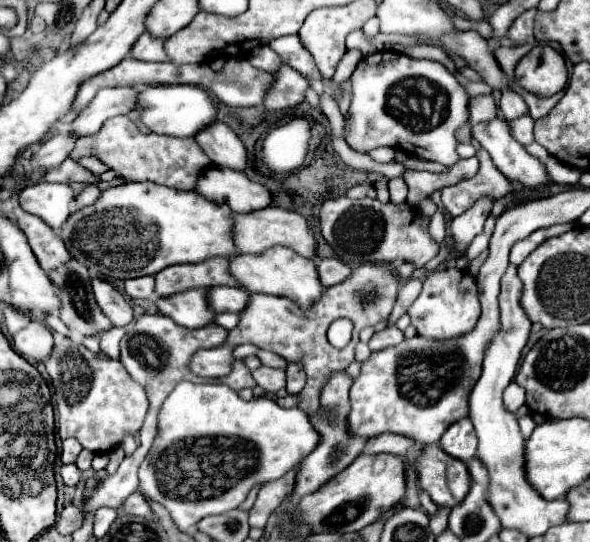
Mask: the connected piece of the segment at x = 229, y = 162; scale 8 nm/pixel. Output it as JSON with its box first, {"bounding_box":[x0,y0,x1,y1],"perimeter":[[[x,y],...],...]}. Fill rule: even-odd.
{"bounding_box":[194,120,246,170],"perimeter":[[[214,120],[206,128],[202,128],[194,140],[212,160],[212,164],[228,166],[234,170],[244,170],[246,166],[246,148],[236,136],[236,132],[220,120]]]}

